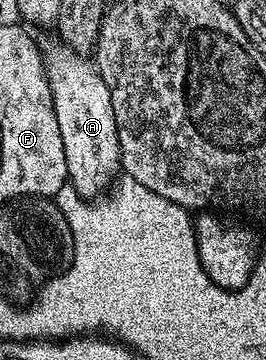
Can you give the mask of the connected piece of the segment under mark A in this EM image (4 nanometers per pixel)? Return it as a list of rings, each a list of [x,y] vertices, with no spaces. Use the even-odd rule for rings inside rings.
[[[50,35],[45,42],[40,42],[39,48],[51,87],[59,135],[63,139],[63,155],[67,155],[68,184],[83,199],[96,199],[116,182],[122,172],[111,91],[107,83],[103,83],[96,64],[66,45],[60,37]]]

